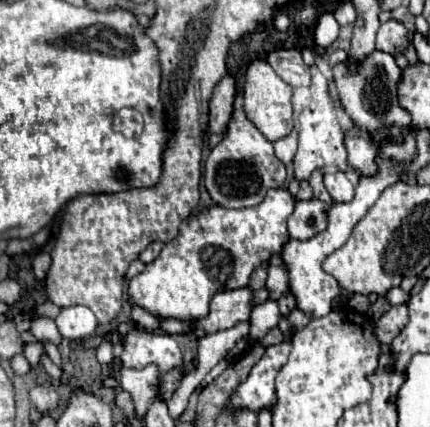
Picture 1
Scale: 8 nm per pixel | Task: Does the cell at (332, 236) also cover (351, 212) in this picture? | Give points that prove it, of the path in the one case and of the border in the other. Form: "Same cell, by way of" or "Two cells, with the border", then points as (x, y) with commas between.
Same cell, by way of (345, 222)

